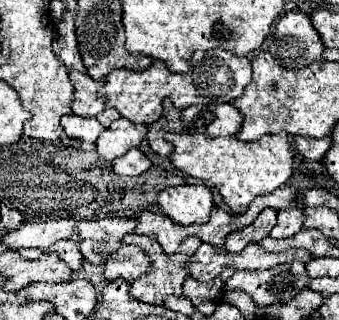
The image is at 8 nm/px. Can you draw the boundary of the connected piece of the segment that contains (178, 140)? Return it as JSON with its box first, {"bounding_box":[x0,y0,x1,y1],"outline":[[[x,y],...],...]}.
{"bounding_box":[166,133,294,213],"outline":[[[166,133],[166,141],[174,145],[170,163],[184,175],[208,181],[222,195],[232,213],[246,213],[248,205],[258,197],[282,187],[292,175],[294,149],[288,133],[264,135],[260,141],[244,143],[234,135],[230,137],[204,137],[190,133]]]}

